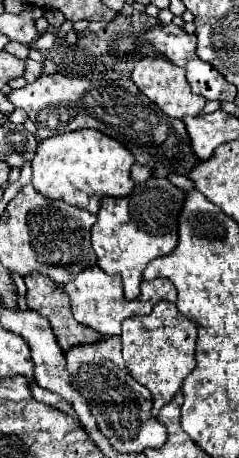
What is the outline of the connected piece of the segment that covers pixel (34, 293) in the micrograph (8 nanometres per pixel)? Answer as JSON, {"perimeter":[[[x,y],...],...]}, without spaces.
{"perimeter":[[[27,274],[27,304],[31,310],[49,318],[57,344],[63,350],[69,350],[77,344],[91,344],[103,336],[79,322],[75,322],[71,311],[69,296],[63,286],[53,282],[43,274]]]}

